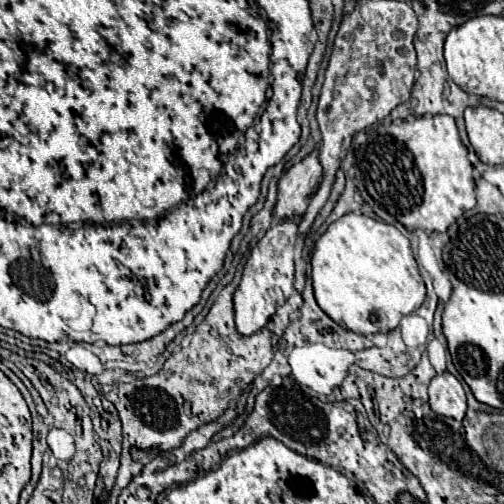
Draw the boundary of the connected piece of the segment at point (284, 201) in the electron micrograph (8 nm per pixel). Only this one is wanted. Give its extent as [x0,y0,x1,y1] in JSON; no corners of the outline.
[274,150,322,218]

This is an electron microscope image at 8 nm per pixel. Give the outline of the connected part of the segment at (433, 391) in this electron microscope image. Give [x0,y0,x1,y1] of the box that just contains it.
[430,374,466,420]

